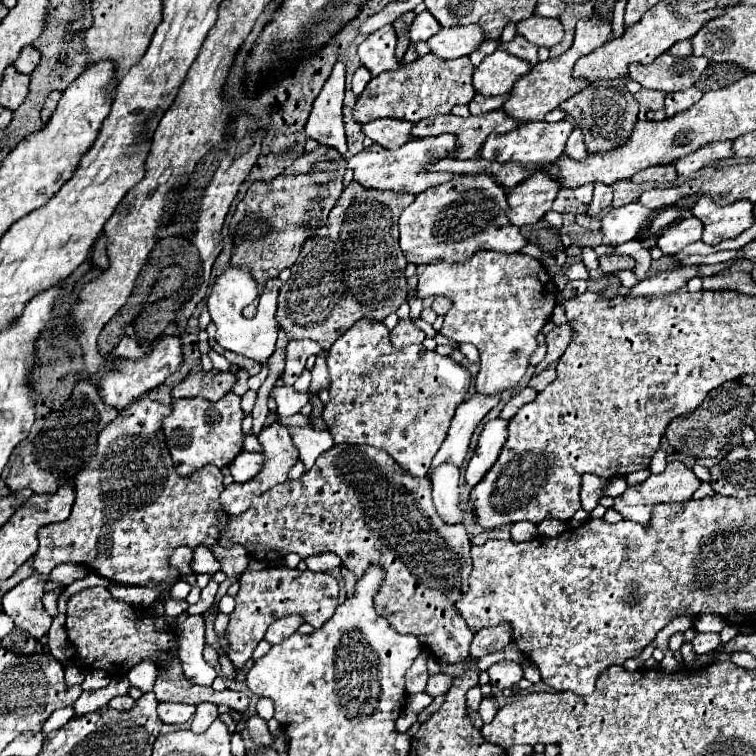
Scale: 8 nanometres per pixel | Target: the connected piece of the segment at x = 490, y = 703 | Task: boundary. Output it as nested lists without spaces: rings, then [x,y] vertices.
[[[493,693],[487,695],[487,697],[483,697],[483,701],[481,701],[481,705],[479,705],[479,713],[481,713],[483,723],[489,723],[489,721],[495,717],[497,711],[499,711],[499,707],[497,707],[497,703],[495,703]]]

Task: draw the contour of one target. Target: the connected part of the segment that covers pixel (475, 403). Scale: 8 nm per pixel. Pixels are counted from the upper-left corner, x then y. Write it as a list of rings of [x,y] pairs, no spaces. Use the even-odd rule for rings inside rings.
[[[475,393],[469,401],[463,401],[457,407],[457,413],[451,421],[449,435],[443,441],[441,449],[437,451],[437,455],[433,459],[433,465],[441,465],[441,461],[449,461],[449,463],[461,467],[461,463],[467,457],[469,441],[471,441],[471,435],[473,435],[475,427],[489,413],[489,409],[493,409],[499,403],[499,399],[501,399],[501,395]]]

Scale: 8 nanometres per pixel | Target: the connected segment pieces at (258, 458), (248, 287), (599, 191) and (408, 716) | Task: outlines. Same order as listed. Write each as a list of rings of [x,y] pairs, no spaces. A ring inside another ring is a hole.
[[[243,451],[243,453],[239,453],[233,459],[233,463],[229,465],[229,469],[233,473],[235,483],[247,483],[249,479],[253,479],[261,471],[263,463],[265,463],[265,455],[263,453]]]
[[[227,265],[227,269],[217,277],[217,281],[209,293],[209,299],[207,299],[211,319],[217,327],[216,342],[223,349],[245,355],[245,357],[257,361],[259,365],[269,367],[269,359],[275,351],[277,333],[279,333],[279,323],[275,319],[277,295],[279,295],[279,289],[259,289],[249,267]],[[247,305],[255,307],[253,317],[243,317],[243,309]]]
[[[595,185],[595,193],[593,193],[593,201],[587,209],[589,217],[599,217],[599,213],[611,205],[613,199],[613,189],[609,185]]]
[[[405,709],[405,711],[401,713],[401,717],[397,719],[397,731],[399,731],[399,733],[405,733],[415,721],[417,721],[417,713],[411,711],[411,709]]]

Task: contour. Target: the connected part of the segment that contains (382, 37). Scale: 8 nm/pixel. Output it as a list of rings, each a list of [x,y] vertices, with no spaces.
[[[385,25],[379,31],[371,33],[359,45],[361,63],[371,71],[373,77],[377,77],[383,71],[395,71],[399,67],[399,61],[395,59],[395,43],[397,35],[393,25]]]

